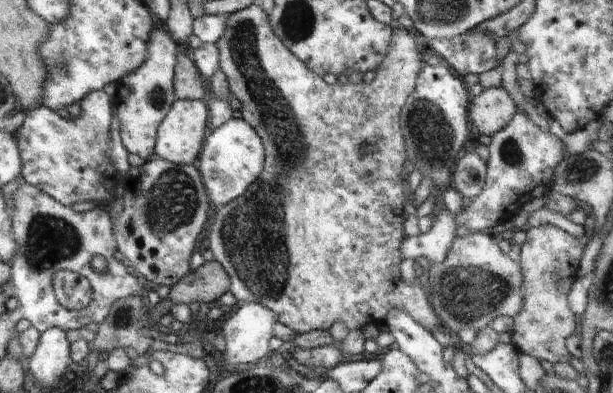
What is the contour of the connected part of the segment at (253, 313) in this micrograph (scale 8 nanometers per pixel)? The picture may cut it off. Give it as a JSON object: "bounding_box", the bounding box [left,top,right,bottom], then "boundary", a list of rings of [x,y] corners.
{"bounding_box":[222,302,278,370],"boundary":[[[258,302],[244,303],[232,314],[224,316],[223,321],[222,332],[226,342],[224,363],[228,368],[234,370],[251,367],[260,361],[260,358],[272,353],[270,350],[270,340],[274,338],[272,328],[278,322],[278,318],[268,306],[262,306]]]}

